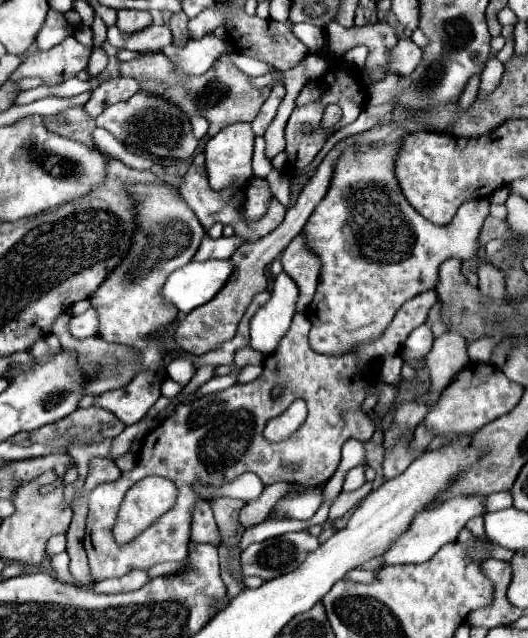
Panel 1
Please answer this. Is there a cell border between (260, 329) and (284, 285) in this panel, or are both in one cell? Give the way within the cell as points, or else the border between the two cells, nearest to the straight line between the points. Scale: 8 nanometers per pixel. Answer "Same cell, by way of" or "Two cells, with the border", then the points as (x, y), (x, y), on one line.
Same cell, by way of (276, 308)

